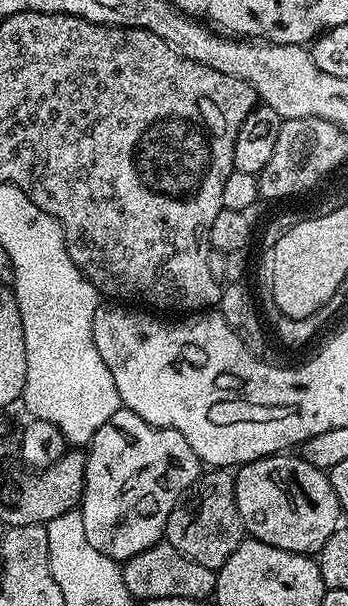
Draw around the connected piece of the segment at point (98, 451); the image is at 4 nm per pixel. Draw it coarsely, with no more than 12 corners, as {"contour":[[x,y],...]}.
{"contour":[[121,408],[87,445],[82,539],[124,562],[159,542],[201,463]]}

